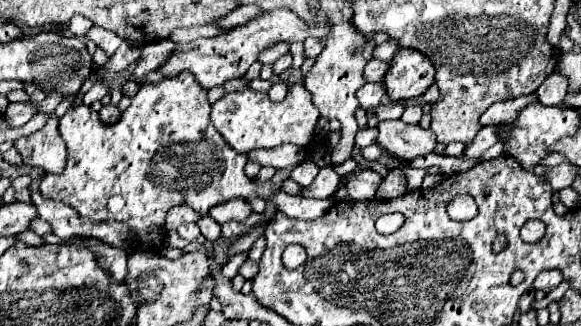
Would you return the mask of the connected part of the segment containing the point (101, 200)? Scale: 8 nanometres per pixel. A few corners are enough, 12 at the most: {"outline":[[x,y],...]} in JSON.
{"outline":[[190,71],[144,83],[114,125],[78,103],[46,199],[156,227],[256,193],[294,219],[332,199],[246,177]]}

